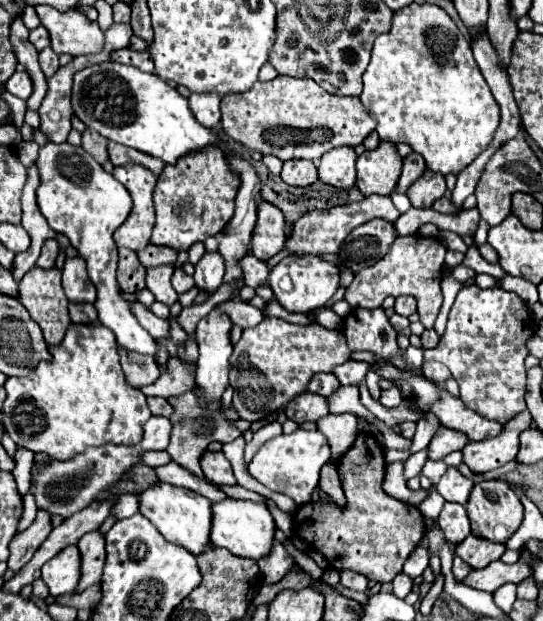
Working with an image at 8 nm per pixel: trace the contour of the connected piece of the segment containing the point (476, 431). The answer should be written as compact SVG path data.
M446 389L442 391L442 397L438 403L432 405L432 411L440 419L444 427L462 431L468 435L470 441L482 441L484 437L496 437L502 431L500 423L492 423L488 419L480 419L476 411L464 407L464 403L456 397L452 397Z

